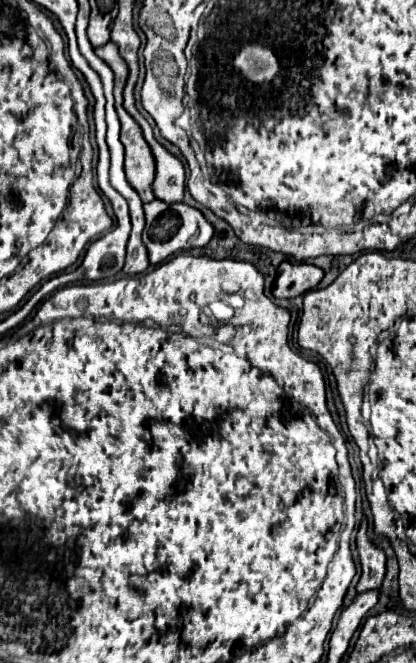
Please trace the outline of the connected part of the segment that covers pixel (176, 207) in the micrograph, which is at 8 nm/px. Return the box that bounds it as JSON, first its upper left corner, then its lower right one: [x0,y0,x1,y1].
[142,200,216,264]

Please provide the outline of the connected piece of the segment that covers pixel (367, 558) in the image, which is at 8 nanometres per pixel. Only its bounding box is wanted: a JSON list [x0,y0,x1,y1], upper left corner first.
[356,518,386,592]

